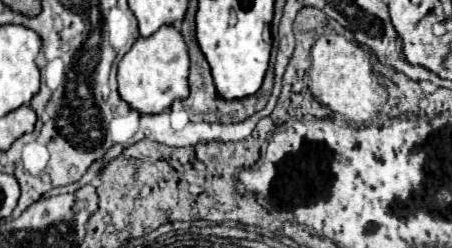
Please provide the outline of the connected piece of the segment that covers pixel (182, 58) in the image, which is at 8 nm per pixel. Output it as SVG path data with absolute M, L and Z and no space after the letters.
M161 27L149 39L139 37L135 45L119 61L119 97L137 113L157 115L171 107L173 101L183 101L189 97L187 87L189 75L189 55L181 33L175 27Z

